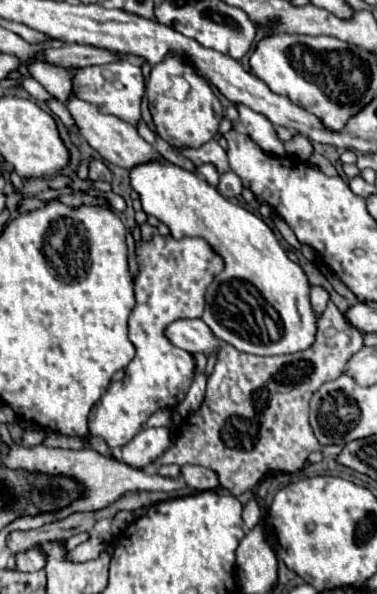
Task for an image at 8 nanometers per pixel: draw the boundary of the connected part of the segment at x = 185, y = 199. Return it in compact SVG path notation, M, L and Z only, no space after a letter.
M152 161L138 165L130 171L132 189L140 193L142 209L148 215L158 217L170 227L172 237L202 237L210 247L224 259L224 271L212 281L206 291L206 311L202 321L214 331L218 339L234 345L238 351L254 355L286 355L308 349L316 339L318 317L310 305L310 283L304 269L294 263L282 245L278 243L272 229L254 213L222 197L216 187L200 181L194 173L188 173L168 161Z

